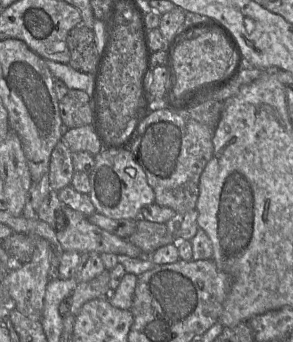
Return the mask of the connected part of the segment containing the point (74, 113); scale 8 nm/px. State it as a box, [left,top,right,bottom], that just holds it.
[59,89,94,129]

